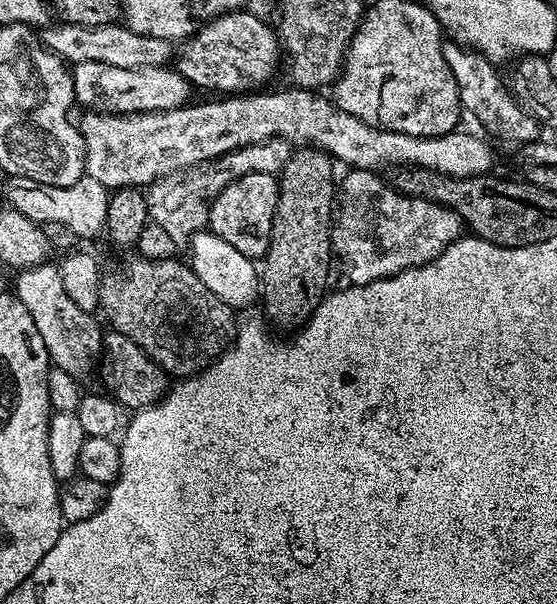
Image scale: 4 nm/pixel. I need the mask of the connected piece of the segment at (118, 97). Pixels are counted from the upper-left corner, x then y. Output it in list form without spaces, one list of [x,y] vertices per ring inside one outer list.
[[[77,62],[71,67],[76,102],[101,114],[147,114],[176,110],[189,101],[190,84],[167,65],[146,68],[114,68],[114,64]]]

